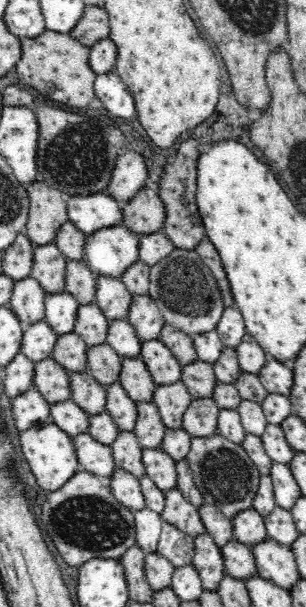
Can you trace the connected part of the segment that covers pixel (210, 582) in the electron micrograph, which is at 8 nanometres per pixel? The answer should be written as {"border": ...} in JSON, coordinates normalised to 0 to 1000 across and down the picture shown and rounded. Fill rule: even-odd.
{"border":[[[680,880],[634,886],[631,934],[660,956],[667,970],[709,974],[719,957],[732,954],[735,936],[725,906]]]}

